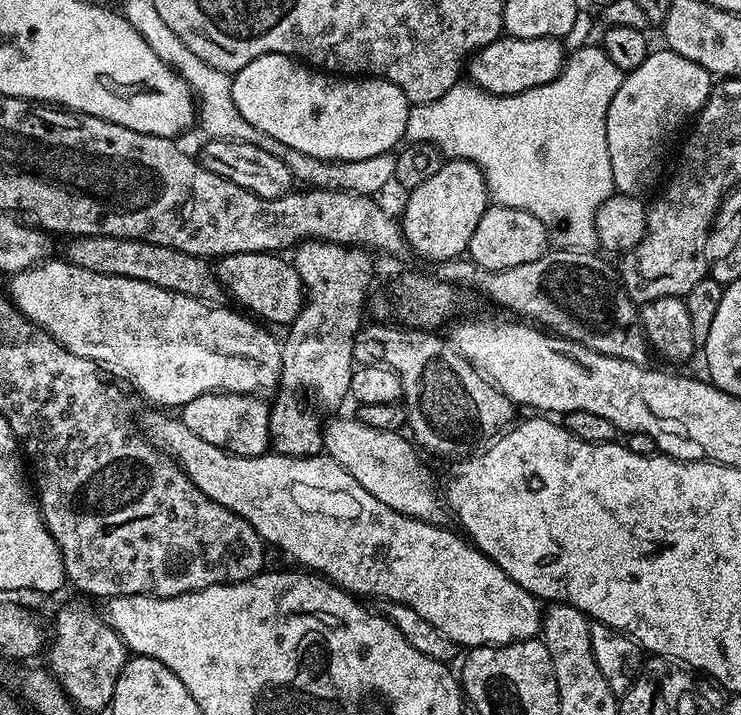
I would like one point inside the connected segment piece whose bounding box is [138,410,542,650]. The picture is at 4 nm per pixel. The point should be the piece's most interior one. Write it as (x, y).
(311, 508)

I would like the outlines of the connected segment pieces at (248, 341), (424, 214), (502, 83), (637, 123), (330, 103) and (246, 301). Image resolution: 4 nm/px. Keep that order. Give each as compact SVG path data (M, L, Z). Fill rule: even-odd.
M49 258L43 264L36 264L33 268L27 268L15 273L8 284L7 295L10 297L17 310L27 320L33 320L39 328L45 328L55 340L66 350L78 354L82 358L91 360L97 366L105 364L116 372L132 379L132 384L148 400L153 400L153 405L163 406L168 410L176 410L185 404L189 404L194 398L198 398L207 392L246 392L249 394L271 393L280 383L280 346L281 341L271 336L269 329L263 323L241 314L239 311L231 312L228 306L213 306L205 304L203 300L195 300L189 296L183 296L170 290L162 290L158 286L150 286L150 282L142 282L134 278L122 278L121 276L107 276L98 274L94 270L86 270L82 266L69 264L63 258Z
M445 159L444 165L427 182L411 189L407 196L402 215L404 237L413 253L416 251L422 259L431 262L463 257L482 214L490 207L486 178L480 167L469 160Z
M505 35L490 42L490 46L481 48L467 61L466 76L477 88L485 88L490 94L509 96L558 78L564 68L565 59L566 49L557 37L514 38Z
M667 50L649 51L646 62L625 75L622 86L618 86L618 94L614 94L614 102L610 102L610 110L606 114L606 146L610 150L610 174L614 178L615 191L624 192L627 196L644 194L660 176L664 151L667 150L672 135L695 117L707 102L713 87L712 73L698 66L698 62L690 62L690 58L682 58L682 54Z
M262 54L232 76L232 93L238 114L242 114L250 126L319 160L374 158L374 154L393 151L405 139L406 118L410 107L408 99L397 84L391 84L383 78L341 78L290 56Z
M243 252L222 256L215 261L214 275L225 293L231 299L233 296L245 313L251 314L265 325L292 324L300 309L304 307L304 284L300 280L298 270L283 255L270 252Z

